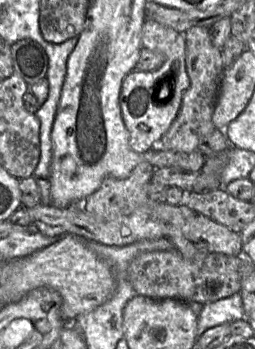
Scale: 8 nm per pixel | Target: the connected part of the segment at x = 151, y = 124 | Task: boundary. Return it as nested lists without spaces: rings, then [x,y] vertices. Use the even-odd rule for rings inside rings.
[[[146,19],[143,23],[141,45],[164,57],[163,65],[156,70],[132,70],[122,82],[120,108],[124,125],[129,132],[129,144],[132,150],[146,152],[159,143],[178,115],[184,92],[190,86],[186,70],[186,52],[184,35],[172,28]],[[161,95],[162,99],[156,97]]]

